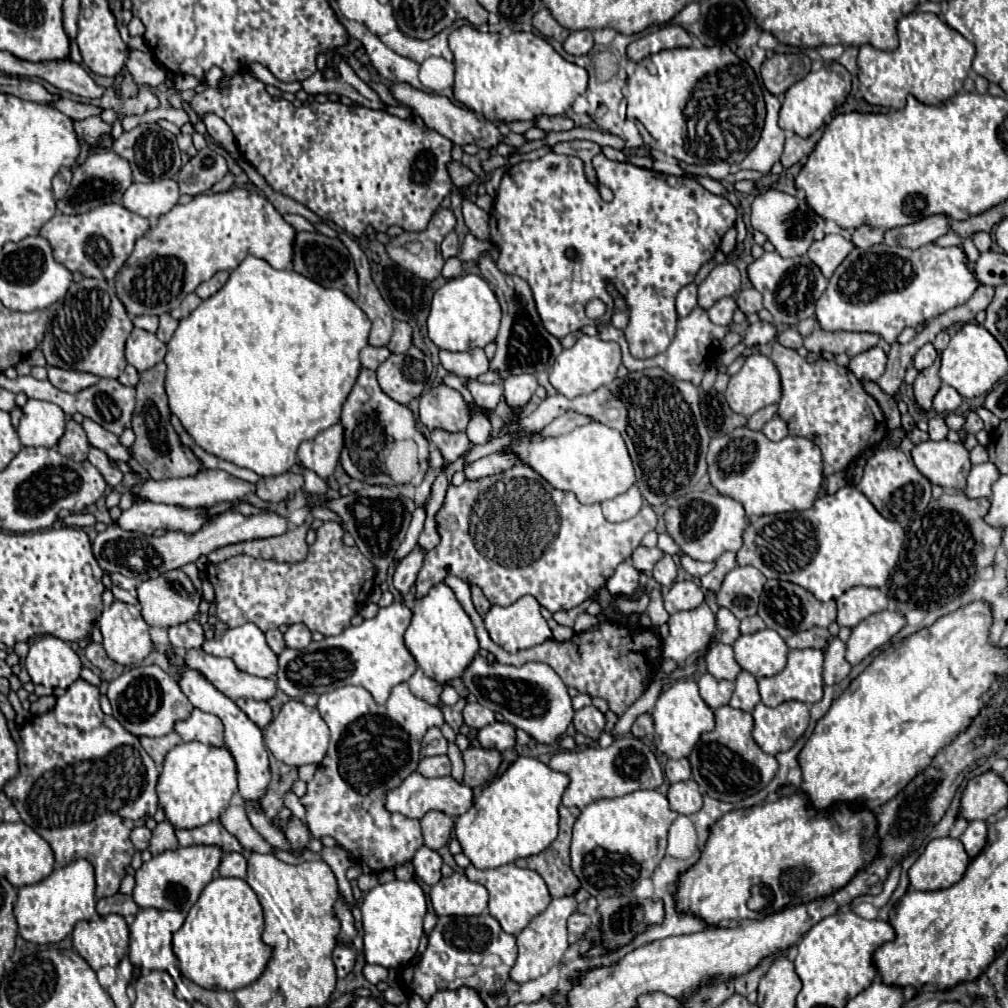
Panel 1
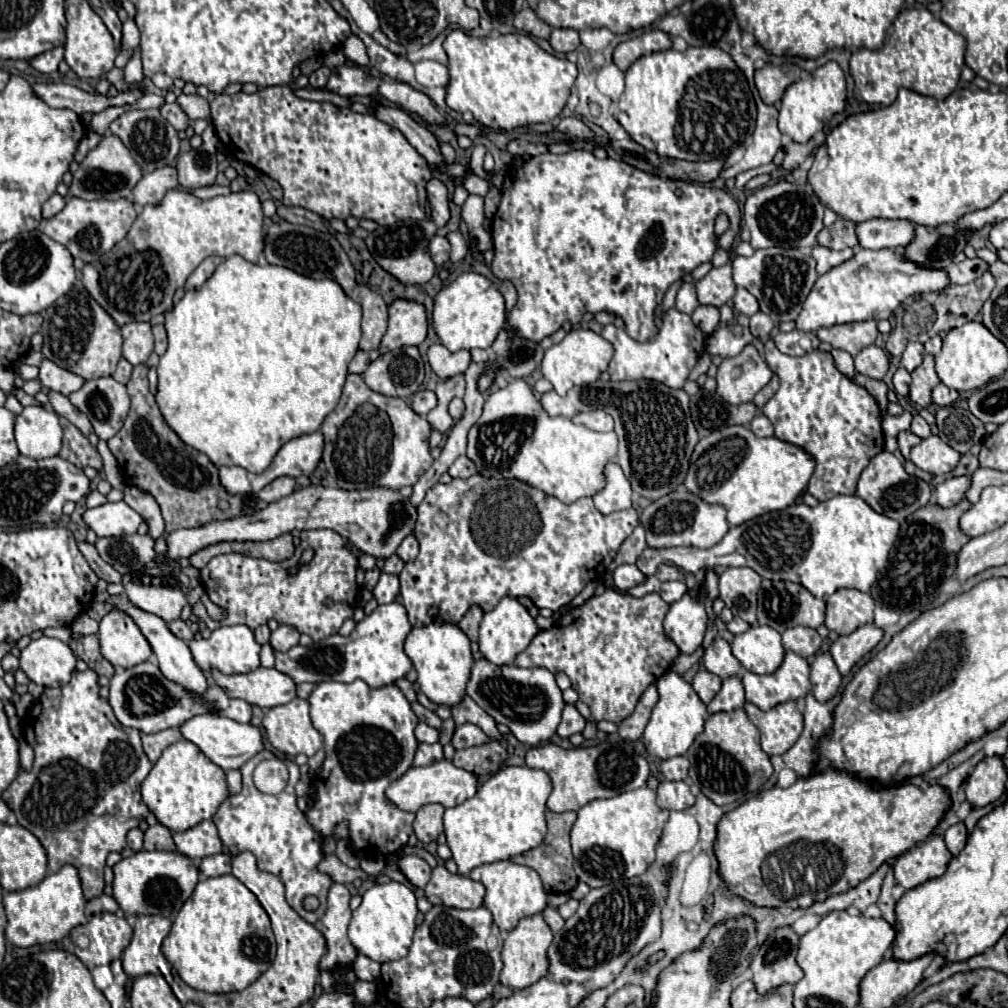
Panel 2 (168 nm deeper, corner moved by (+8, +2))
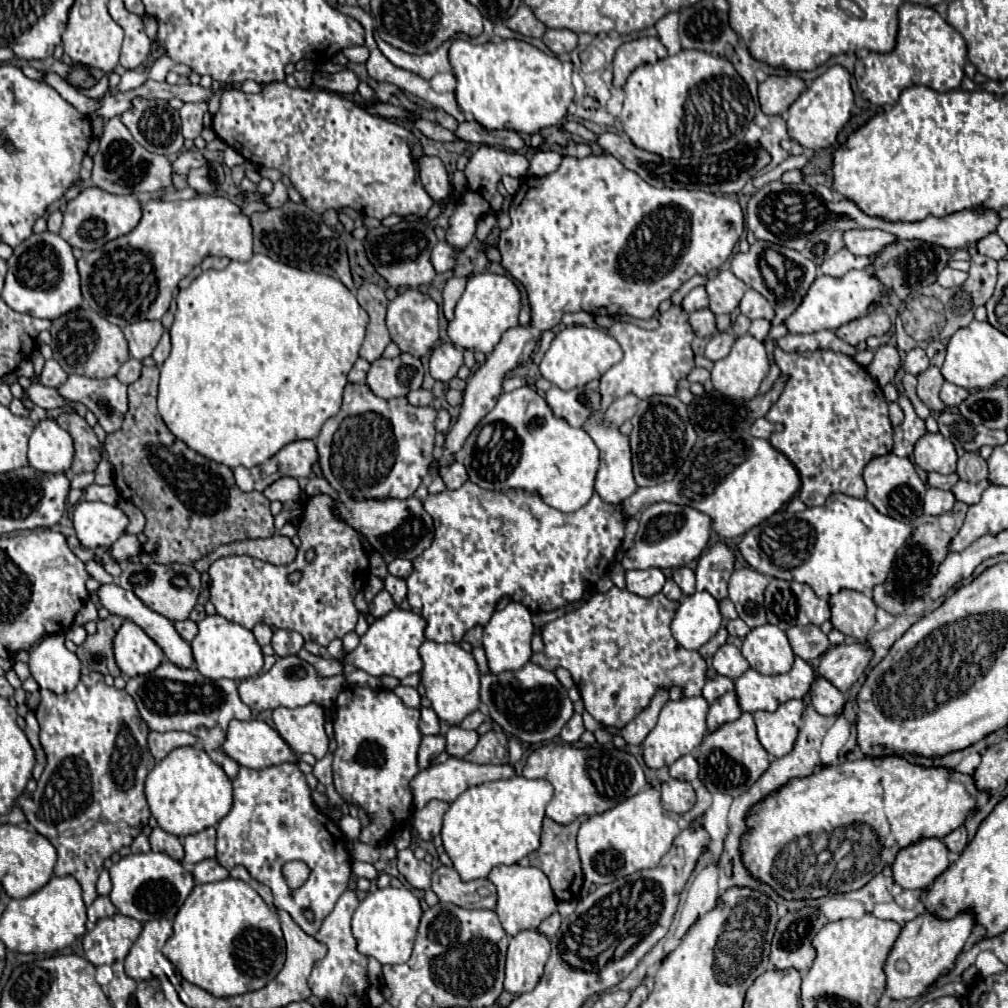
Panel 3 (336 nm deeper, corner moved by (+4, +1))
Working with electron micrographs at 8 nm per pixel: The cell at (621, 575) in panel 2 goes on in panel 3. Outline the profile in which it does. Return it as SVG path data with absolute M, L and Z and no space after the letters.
M659 569L627 571L627 591L639 597L653 597L663 589L665 573Z

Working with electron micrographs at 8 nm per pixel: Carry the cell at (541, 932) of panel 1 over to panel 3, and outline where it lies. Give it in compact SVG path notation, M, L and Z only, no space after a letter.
M521 931L509 939L505 963L505 991L521 995L533 991L549 959L549 939L539 931Z

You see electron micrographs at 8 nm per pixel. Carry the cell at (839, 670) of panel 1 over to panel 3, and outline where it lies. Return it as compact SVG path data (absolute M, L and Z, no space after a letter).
M817 677L817 681L811 687L811 705L819 715L835 715L839 707L843 707L845 699L839 689L835 689L827 679Z

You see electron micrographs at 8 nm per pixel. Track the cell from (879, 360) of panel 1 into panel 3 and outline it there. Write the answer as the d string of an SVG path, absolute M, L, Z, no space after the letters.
M881 345L875 351L873 363L869 365L869 373L881 387L885 387L895 377L897 369L899 369L899 361L901 361L899 353L893 345Z

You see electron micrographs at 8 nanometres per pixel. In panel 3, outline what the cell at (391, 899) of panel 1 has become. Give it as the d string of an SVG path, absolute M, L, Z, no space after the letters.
M385 887L367 893L367 897L359 903L351 923L351 931L357 941L357 951L367 957L375 957L381 965L405 963L413 951L419 919L421 919L421 905L419 899L409 889Z

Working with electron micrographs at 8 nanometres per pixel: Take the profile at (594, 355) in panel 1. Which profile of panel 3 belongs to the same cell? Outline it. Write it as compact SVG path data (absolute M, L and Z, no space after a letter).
M573 325L561 329L555 339L551 341L543 361L541 361L541 375L557 385L559 389L573 389L573 387L583 387L585 383L599 379L607 369L611 369L619 359L623 357L623 351L619 343L603 329L597 327L585 327L585 325Z

